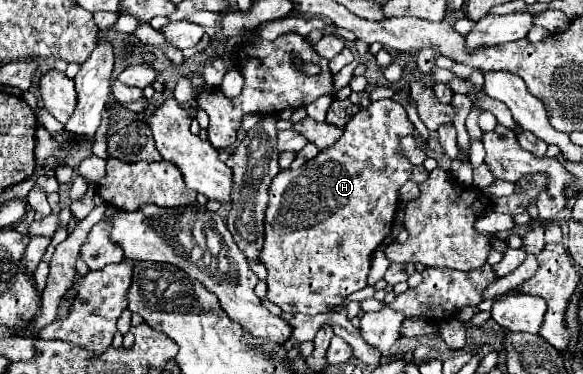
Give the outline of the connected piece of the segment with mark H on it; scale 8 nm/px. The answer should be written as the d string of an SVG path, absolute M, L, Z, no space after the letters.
M380 99L380 101L374 101L370 103L366 109L358 111L354 117L350 117L350 121L346 123L344 127L344 133L342 137L328 149L320 151L312 161L306 161L302 167L298 169L282 169L270 183L270 203L268 203L268 209L266 209L266 241L264 241L264 247L262 247L262 257L260 261L264 263L264 267L268 269L268 299L272 303L276 303L278 307L282 307L284 313L306 313L306 315L318 315L318 313L328 313L332 307L336 305L342 305L344 299L366 287L366 277L368 277L368 271L370 271L370 261L372 261L372 253L376 251L376 247L384 241L384 237L392 231L394 227L394 217L396 217L396 211L400 207L400 199L398 199L398 191L400 187L406 183L406 181L414 181L414 183L422 183L426 181L428 177L428 171L420 165L412 165L408 161L408 157L402 153L400 149L400 139L414 133L414 125L410 123L410 119L406 117L406 109L394 101L394 99Z

